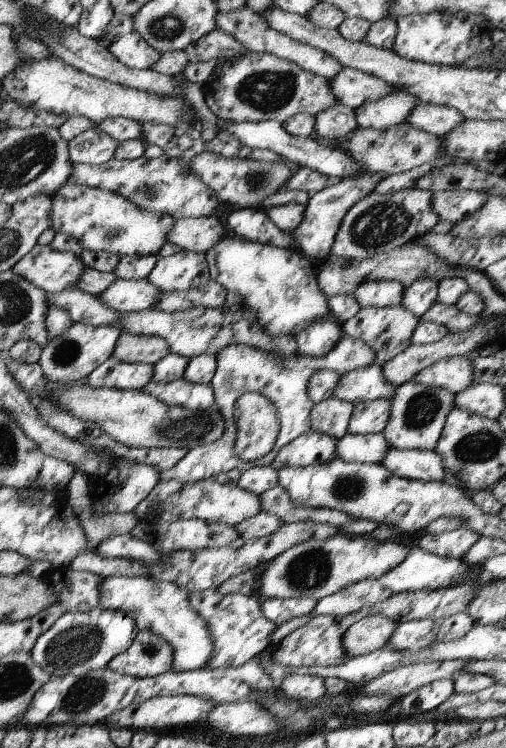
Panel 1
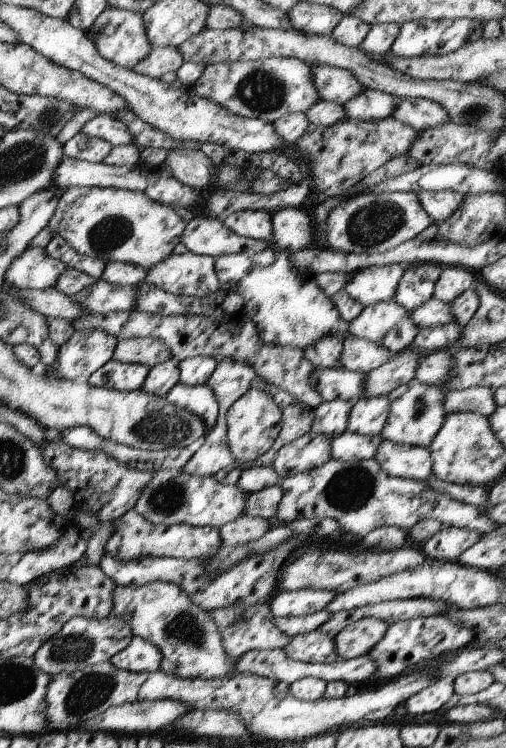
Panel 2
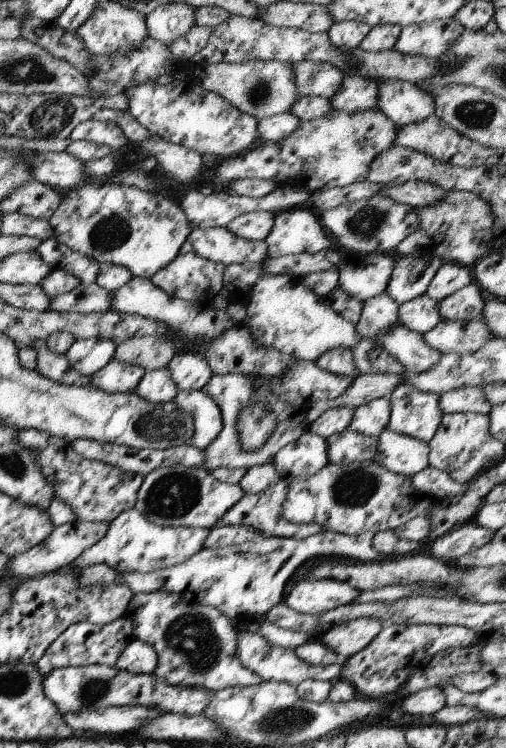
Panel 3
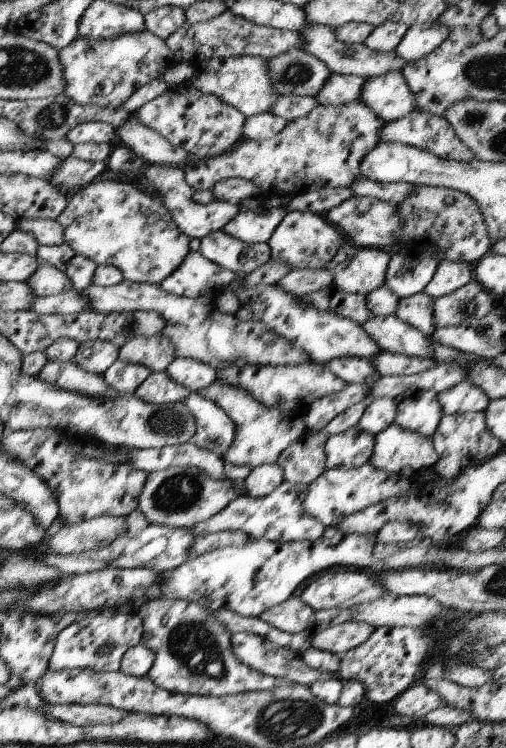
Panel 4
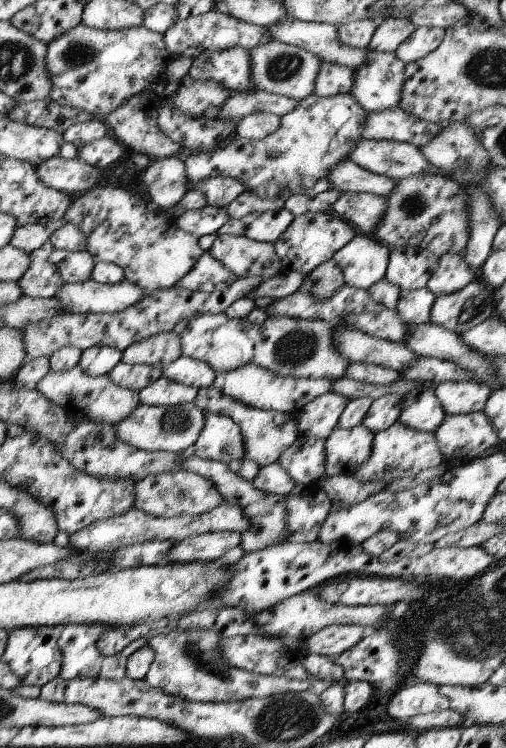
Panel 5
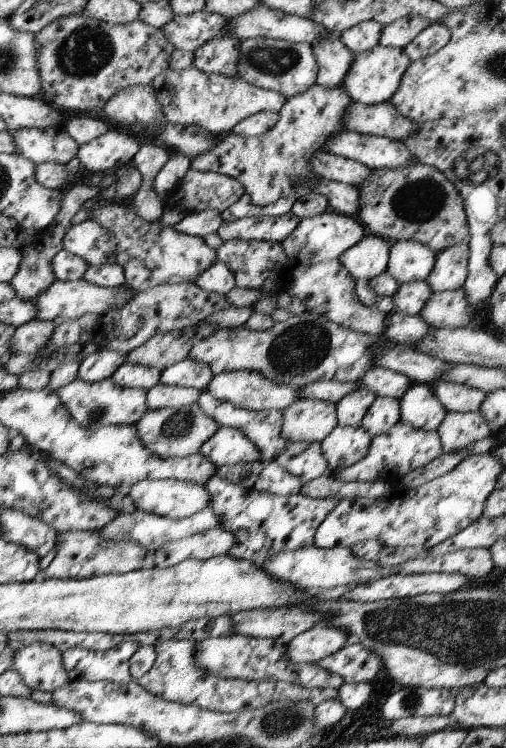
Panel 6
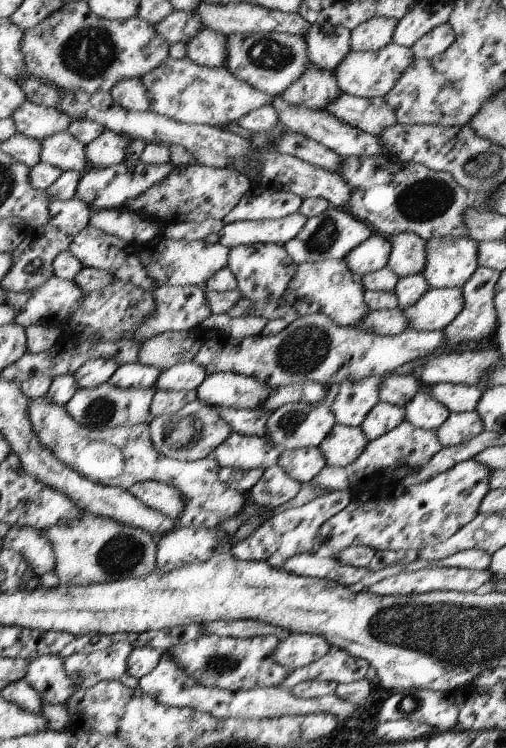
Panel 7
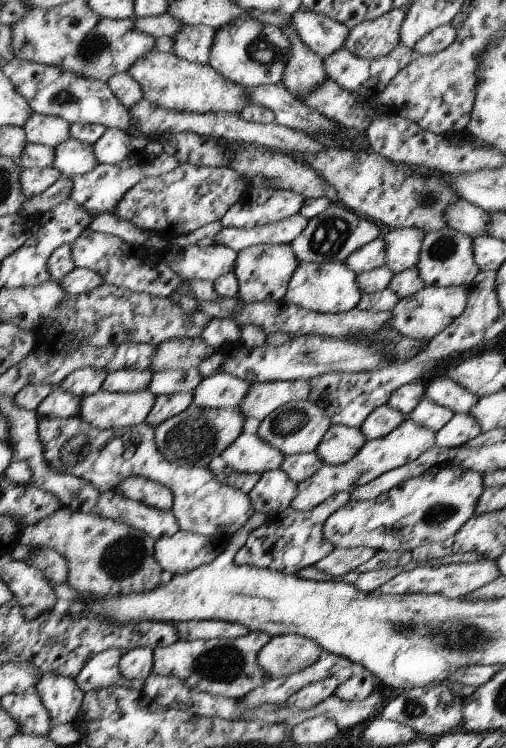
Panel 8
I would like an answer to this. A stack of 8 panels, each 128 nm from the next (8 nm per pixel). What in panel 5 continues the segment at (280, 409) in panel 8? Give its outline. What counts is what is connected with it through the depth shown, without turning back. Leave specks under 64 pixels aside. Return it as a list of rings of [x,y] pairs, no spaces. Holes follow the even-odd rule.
[[[323,393],[304,404],[295,413],[297,434],[312,439],[327,439],[348,399],[335,393]]]

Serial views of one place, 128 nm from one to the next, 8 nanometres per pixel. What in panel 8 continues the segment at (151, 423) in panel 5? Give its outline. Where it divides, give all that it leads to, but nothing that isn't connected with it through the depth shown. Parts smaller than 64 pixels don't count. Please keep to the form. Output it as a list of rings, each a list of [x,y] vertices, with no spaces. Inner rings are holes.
[[[191,403],[183,412],[172,416],[154,428],[157,450],[178,465],[208,467],[239,436],[245,416],[235,409],[206,409]]]

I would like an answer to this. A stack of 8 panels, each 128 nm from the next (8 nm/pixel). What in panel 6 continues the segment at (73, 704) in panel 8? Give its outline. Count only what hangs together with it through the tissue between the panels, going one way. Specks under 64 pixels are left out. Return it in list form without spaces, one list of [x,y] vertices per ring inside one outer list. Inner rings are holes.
[[[43,643],[20,648],[12,653],[12,669],[21,675],[21,680],[30,691],[41,691],[51,694],[55,689],[69,682],[62,663],[61,653],[54,647]]]

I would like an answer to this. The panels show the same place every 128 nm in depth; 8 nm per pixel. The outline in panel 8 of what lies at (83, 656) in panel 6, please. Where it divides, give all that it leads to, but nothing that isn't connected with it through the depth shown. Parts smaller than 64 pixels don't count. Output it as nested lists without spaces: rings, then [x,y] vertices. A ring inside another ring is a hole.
[[[107,649],[93,655],[74,678],[77,688],[84,694],[87,691],[121,684],[122,674],[119,672],[118,662],[122,654],[123,651]]]

